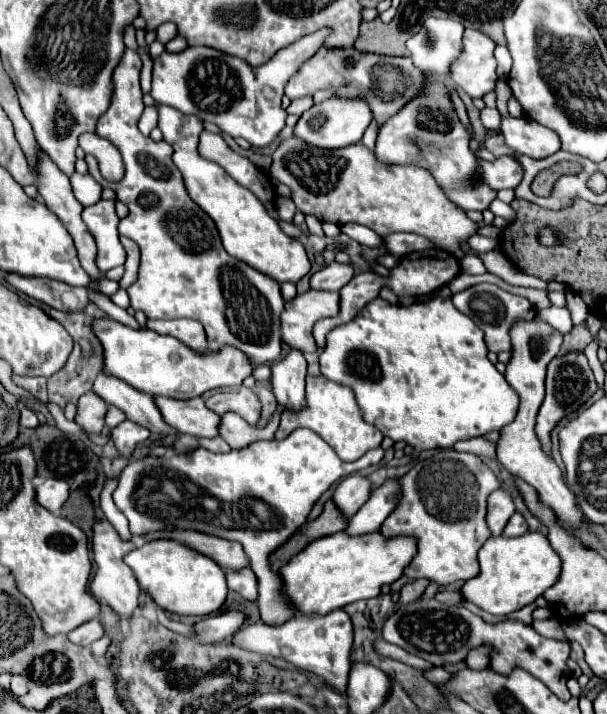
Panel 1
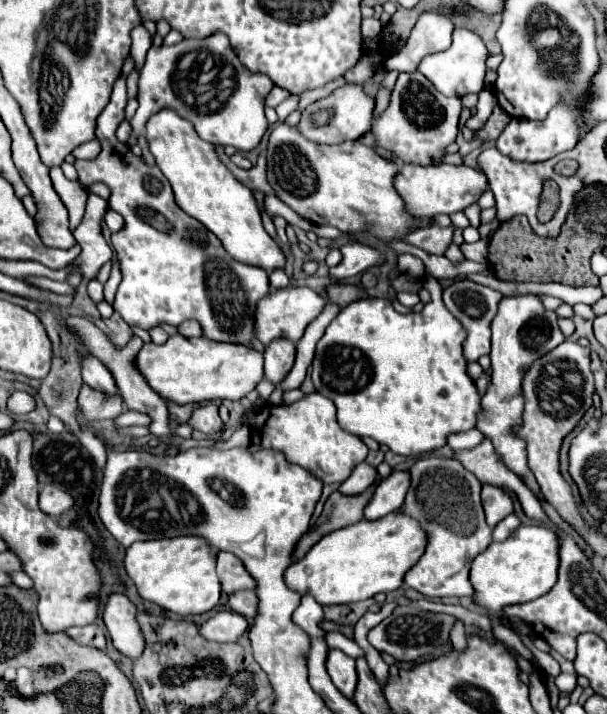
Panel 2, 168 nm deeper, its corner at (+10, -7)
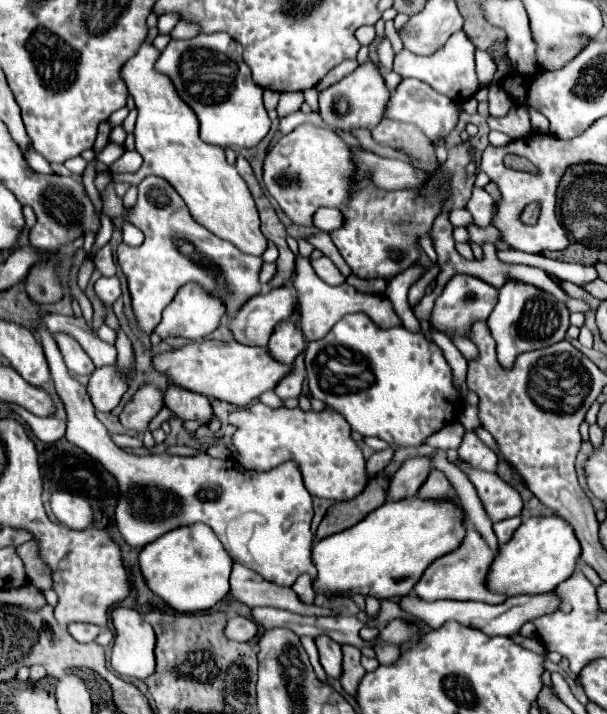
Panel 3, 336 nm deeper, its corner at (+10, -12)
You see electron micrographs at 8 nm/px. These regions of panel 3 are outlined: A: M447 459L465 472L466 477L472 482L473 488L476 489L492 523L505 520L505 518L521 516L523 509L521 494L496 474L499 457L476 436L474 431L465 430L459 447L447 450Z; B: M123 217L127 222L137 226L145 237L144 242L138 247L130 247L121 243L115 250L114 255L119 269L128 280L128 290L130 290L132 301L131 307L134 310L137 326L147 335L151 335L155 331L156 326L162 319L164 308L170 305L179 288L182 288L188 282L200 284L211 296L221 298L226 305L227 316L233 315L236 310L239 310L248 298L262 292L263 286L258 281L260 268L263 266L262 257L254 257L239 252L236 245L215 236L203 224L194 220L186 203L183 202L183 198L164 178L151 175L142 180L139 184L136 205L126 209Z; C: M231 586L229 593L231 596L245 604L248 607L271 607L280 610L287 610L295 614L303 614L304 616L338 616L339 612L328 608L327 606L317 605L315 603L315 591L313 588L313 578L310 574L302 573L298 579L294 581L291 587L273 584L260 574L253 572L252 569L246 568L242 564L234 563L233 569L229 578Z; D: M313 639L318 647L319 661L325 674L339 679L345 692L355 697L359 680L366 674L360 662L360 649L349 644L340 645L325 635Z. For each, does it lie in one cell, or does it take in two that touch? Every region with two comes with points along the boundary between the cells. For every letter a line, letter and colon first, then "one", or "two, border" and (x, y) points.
A: two, border (457, 449), (457, 455), (462, 460), (465, 460), (474, 467), (495, 473)
B: one
C: two, border (291, 586), (293, 591), (303, 601), (314, 603)
D: two, border (341, 645), (342, 660), (339, 678)

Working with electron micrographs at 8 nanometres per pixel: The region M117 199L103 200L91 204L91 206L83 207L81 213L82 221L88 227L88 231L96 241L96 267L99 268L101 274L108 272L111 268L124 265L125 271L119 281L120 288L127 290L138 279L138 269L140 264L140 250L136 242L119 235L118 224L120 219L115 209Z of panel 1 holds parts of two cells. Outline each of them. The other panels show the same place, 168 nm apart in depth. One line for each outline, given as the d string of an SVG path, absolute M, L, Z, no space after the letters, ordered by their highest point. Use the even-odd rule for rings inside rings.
M117 199L103 200L83 207L82 221L96 241L96 267L101 274L111 268L123 265L126 252L119 240L118 224L120 219L115 209Z
M119 235L119 240L122 243L122 247L126 252L126 260L124 262L124 274L119 281L120 288L127 290L129 286L132 286L138 279L138 269L140 264L140 250L136 242L125 238L125 236Z

